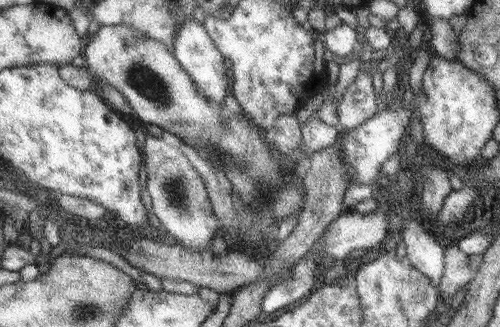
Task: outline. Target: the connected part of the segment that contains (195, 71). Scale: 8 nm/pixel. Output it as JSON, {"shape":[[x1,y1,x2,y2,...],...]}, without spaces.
{"shape":[[185,20,179,24,177,36,173,40,173,50,175,60,179,66,189,73,191,80,195,80,195,86,199,92,213,104,223,104,223,98,227,96,227,68,225,67,225,57,211,40,205,25,197,20]]}

